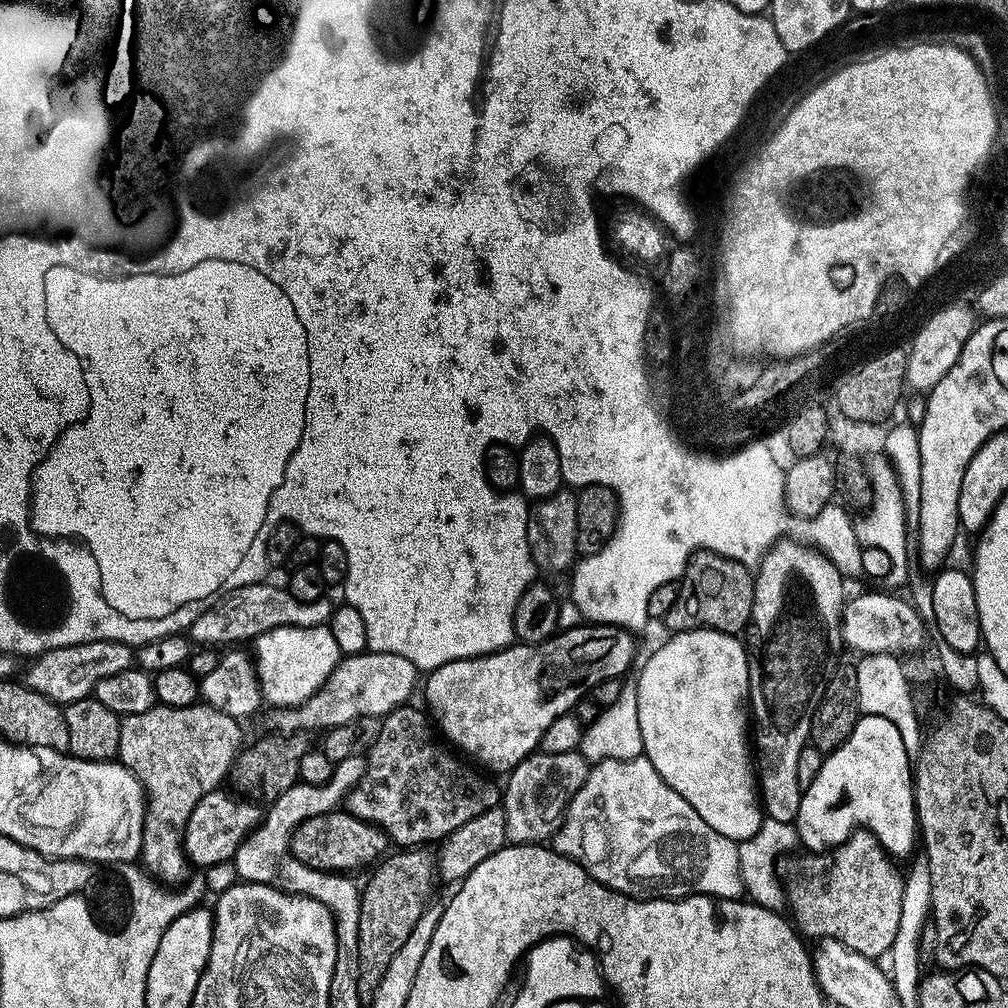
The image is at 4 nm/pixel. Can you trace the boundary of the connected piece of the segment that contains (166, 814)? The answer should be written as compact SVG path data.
M203 702L190 706L160 704L150 710L142 710L142 714L125 716L120 721L116 756L119 763L130 769L138 778L146 797L139 859L144 860L143 867L148 875L160 884L168 884L164 886L180 886L189 879L190 865L188 857L184 855L184 827L194 806L198 806L198 802L202 802L206 794L217 791L223 785L220 783L228 780L228 771L245 743L240 724L241 721L237 717Z

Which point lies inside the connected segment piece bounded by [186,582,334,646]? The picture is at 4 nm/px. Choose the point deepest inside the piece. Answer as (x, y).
(243, 614)

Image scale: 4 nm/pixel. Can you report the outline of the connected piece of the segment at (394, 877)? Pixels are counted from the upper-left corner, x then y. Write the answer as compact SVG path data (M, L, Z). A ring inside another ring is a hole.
M424 846L393 851L371 869L372 877L362 884L358 922L358 994L361 1001L372 999L390 966L390 958L394 958L394 953L404 945L406 938L410 938L410 930L414 930L418 918L422 918L426 905L433 899L432 876L434 880L437 871L433 853L428 851Z

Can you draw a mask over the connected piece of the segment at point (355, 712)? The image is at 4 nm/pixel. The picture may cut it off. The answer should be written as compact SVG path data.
M371 650L345 655L315 695L299 708L283 709L276 714L275 727L281 732L316 732L361 718L382 718L409 701L407 699L418 686L417 676L420 676L419 669L402 655Z

